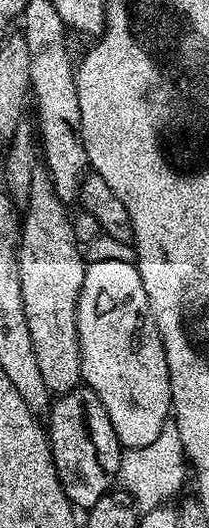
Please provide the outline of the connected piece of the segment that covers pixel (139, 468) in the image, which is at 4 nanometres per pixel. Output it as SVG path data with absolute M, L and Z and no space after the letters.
M174 421L164 423L157 439L143 448L124 450L123 460L119 463L118 482L122 490L131 496L140 508L150 509L168 502L170 495L175 495L189 479L189 460L183 452L183 442L177 433Z

